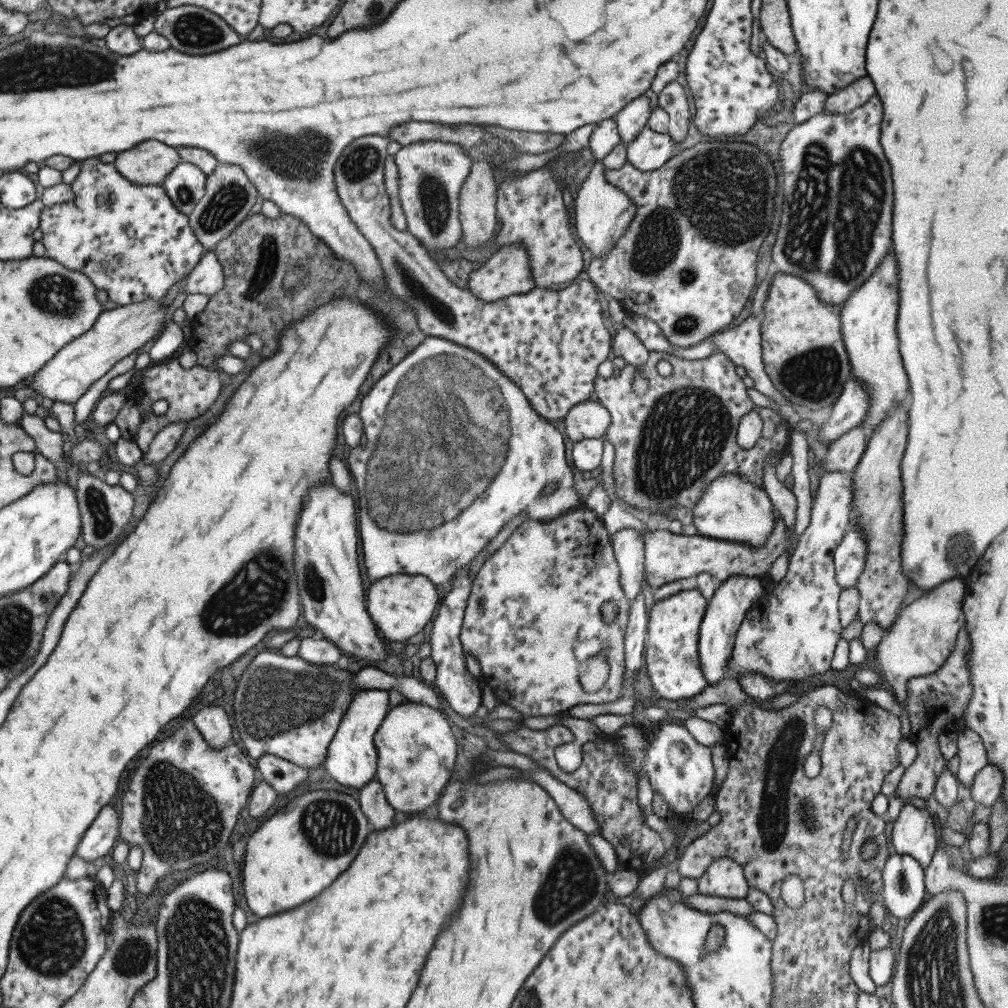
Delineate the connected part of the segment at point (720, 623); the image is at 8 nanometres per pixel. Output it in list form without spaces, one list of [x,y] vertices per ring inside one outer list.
[[[730,576],[719,584],[713,596],[706,601],[707,606],[699,625],[697,655],[701,675],[708,686],[726,678],[727,664],[731,657],[732,643],[739,623],[752,604],[766,594],[767,589],[768,584],[762,577]]]

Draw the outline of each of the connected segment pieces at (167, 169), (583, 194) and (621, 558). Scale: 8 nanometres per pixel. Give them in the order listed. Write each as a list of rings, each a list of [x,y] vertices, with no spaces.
[[[151,140],[141,142],[139,150],[116,153],[112,166],[129,183],[161,186],[179,162],[176,148]]]
[[[596,161],[583,180],[573,202],[573,226],[575,234],[579,237],[591,258],[601,257],[615,245],[626,229],[629,221],[635,217],[635,206],[631,205],[630,199],[614,188],[603,177],[604,167],[600,161]]]
[[[625,527],[610,536],[613,558],[619,569],[619,583],[627,604],[635,599],[641,591],[643,578],[644,544],[641,533],[633,528]]]

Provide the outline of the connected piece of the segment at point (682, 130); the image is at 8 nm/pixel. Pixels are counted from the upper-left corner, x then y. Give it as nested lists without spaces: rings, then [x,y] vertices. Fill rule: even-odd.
[[[677,81],[667,83],[661,92],[657,93],[657,105],[667,113],[667,128],[671,139],[675,143],[682,142],[687,132],[689,118],[691,118],[685,90]]]

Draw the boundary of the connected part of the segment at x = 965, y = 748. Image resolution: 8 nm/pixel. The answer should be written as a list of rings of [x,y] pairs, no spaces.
[[[964,729],[957,735],[957,776],[956,780],[966,789],[971,787],[977,772],[987,764],[987,753],[979,736]]]

